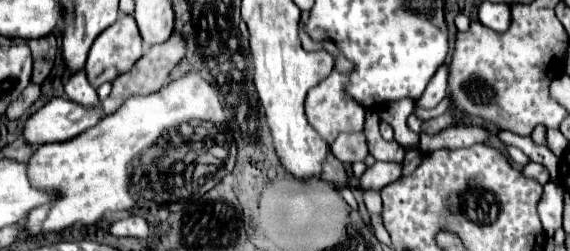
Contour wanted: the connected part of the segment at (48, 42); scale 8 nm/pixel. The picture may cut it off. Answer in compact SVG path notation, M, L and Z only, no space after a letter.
M48 34L44 38L36 38L30 40L28 46L32 48L32 56L34 56L34 72L32 72L32 82L42 84L46 80L46 76L50 74L52 66L54 66L54 58L58 52L56 46L56 36Z

